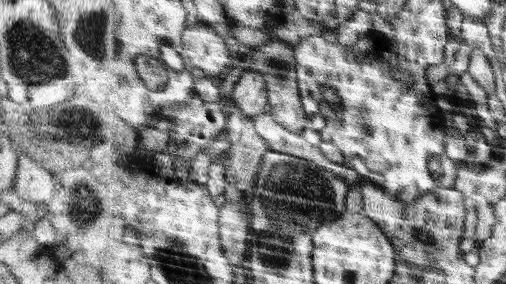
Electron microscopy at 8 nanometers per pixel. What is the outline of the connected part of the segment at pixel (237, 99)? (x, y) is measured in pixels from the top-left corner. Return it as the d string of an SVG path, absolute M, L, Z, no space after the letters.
M249 69L243 73L234 91L233 101L247 116L255 118L270 105L267 80L259 69Z

